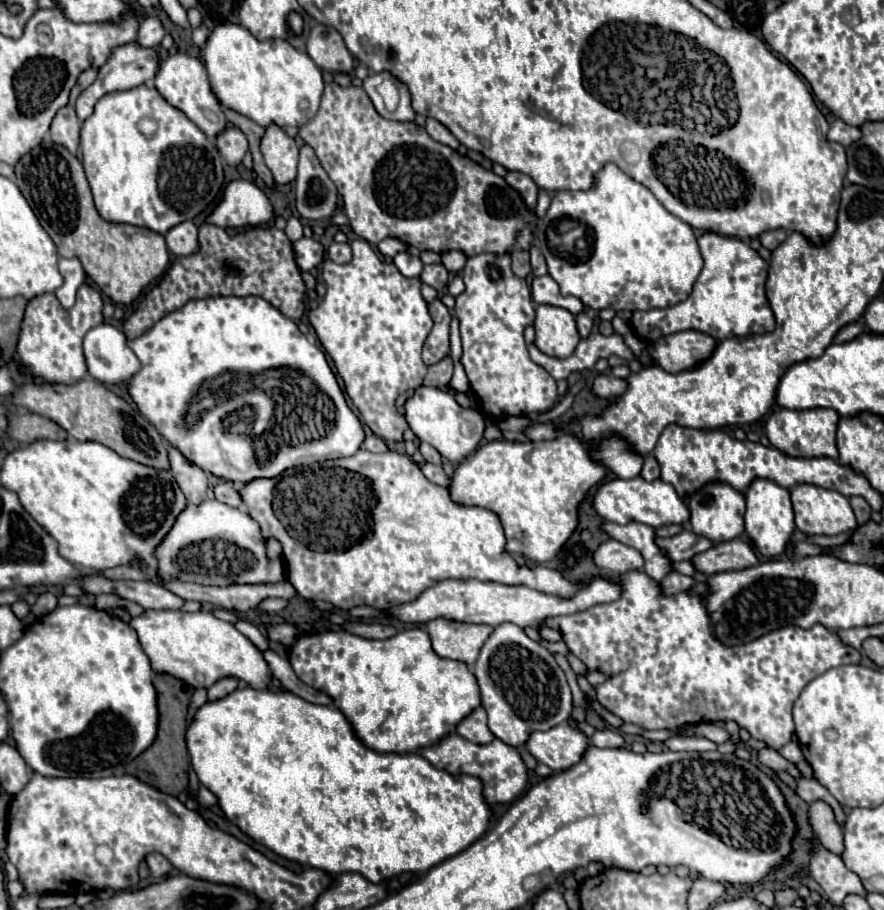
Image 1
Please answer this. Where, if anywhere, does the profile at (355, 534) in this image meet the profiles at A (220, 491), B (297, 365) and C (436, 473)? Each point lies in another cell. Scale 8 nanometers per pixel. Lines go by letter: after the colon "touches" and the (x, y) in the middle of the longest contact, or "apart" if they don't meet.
A: touches (241, 498)
B: touches (299, 467)
C: touches (431, 481)

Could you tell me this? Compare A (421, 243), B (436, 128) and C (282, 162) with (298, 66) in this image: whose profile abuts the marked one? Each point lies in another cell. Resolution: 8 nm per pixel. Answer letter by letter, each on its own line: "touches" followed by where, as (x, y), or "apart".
A: touches (317, 109)
B: apart
C: touches (276, 125)

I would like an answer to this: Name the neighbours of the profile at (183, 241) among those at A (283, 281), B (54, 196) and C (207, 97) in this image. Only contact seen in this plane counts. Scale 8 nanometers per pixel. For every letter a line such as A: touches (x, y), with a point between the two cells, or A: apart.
A: touches (194, 252)
B: touches (167, 247)
C: apart

